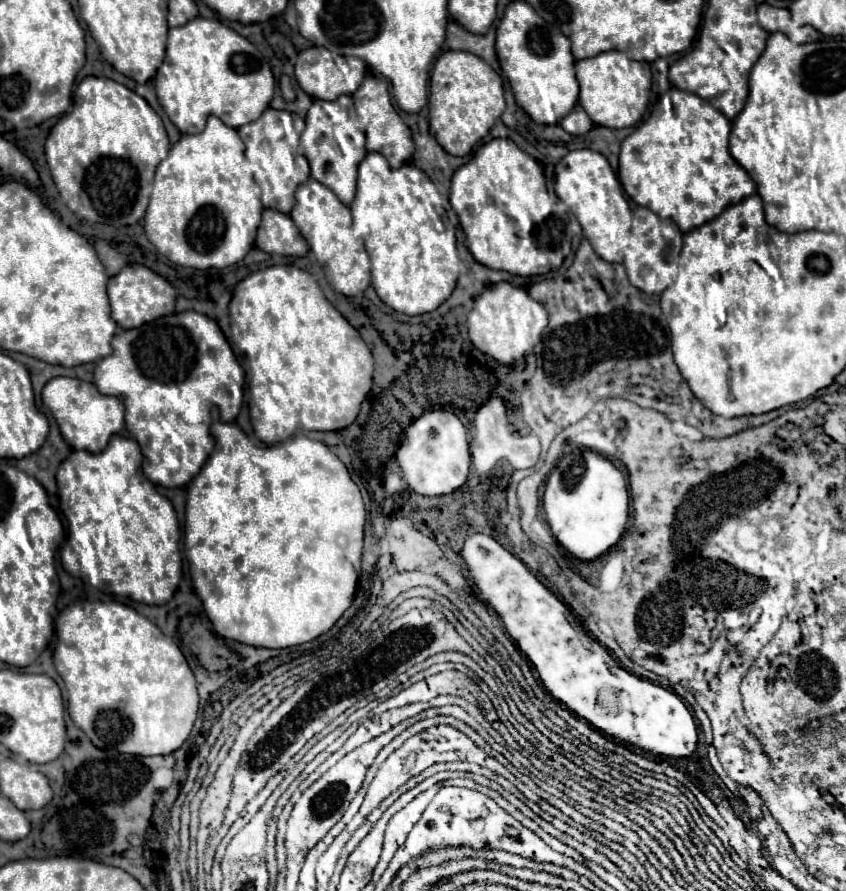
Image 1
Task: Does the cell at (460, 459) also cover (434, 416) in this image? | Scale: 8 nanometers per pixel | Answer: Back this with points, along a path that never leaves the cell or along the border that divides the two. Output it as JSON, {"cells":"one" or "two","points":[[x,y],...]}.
{"cells":"one","points":[[444,439]]}

